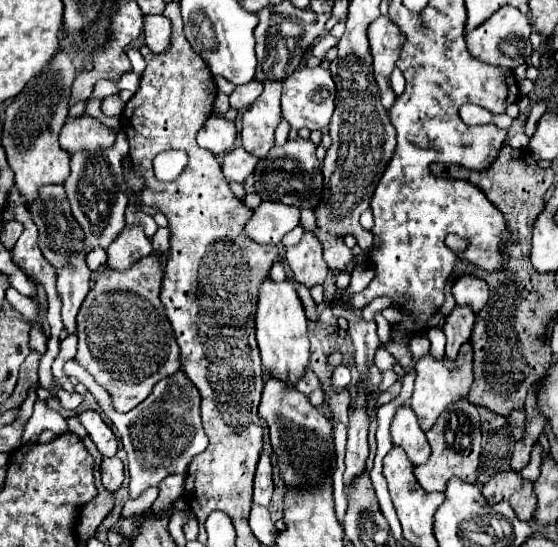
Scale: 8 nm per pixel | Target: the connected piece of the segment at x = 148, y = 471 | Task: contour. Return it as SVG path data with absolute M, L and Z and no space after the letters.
M75 359L64 363L64 373L77 378L88 388L103 411L120 432L122 444L128 452L130 466L130 498L138 498L150 486L158 486L170 474L184 474L192 456L200 454L208 446L208 436L204 434L200 420L200 394L196 386L186 378L186 374L178 372L170 378L160 380L150 396L140 402L128 414L118 414L111 404L108 392L96 383L94 378L82 368Z

